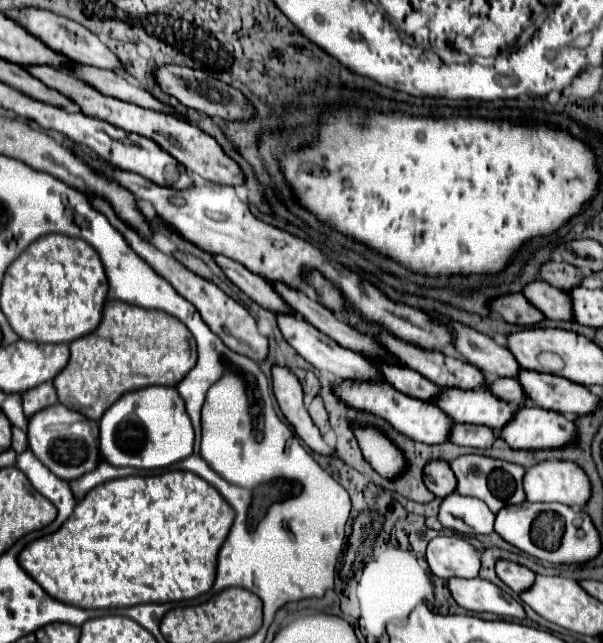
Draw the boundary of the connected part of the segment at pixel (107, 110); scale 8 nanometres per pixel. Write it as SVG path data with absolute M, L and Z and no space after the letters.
M42 64L42 66L24 66L24 68L34 78L44 82L46 86L62 92L64 96L70 96L82 108L84 114L94 116L94 118L102 118L104 122L110 122L112 126L118 126L126 132L134 132L134 134L140 134L140 136L146 136L150 140L154 140L160 148L164 148L170 156L174 156L186 170L192 170L200 178L210 180L210 182L218 182L218 184L230 184L230 186L242 186L244 184L242 170L238 168L238 164L234 160L230 160L224 154L220 144L212 136L204 134L200 128L188 124L186 120L180 120L180 118L164 114L164 112L148 110L148 108L142 108L142 106L136 106L136 104L120 102L120 100L110 98L110 96L102 96L100 92L96 92L88 84L82 84L82 80L76 80L74 76L68 76L62 70L46 66L46 64Z

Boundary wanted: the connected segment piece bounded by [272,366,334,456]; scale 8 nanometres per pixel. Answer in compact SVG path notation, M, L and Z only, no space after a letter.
M274 366L272 368L272 378L274 378L274 396L280 404L282 414L286 420L294 426L296 434L316 452L322 456L332 456L334 450L322 440L320 430L314 426L312 418L308 416L304 402L302 402L302 386L298 378L288 370Z

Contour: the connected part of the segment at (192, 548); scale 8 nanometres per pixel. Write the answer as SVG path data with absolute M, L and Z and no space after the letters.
M170 470L148 478L118 478L88 492L58 532L28 544L18 560L52 598L78 608L126 608L146 602L190 600L212 588L218 550L234 516L232 506L192 472Z

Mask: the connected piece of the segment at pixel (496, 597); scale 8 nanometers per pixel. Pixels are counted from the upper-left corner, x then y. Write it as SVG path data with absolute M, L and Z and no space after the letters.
M470 578L470 580L448 580L452 598L466 610L472 612L492 612L504 618L524 618L524 608L520 602L516 602L508 592L494 586L488 580L482 578Z

